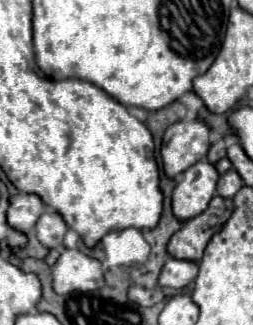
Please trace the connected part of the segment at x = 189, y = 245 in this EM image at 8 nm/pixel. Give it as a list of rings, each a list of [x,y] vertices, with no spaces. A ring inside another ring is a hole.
[[[215,196],[209,202],[209,208],[205,212],[183,222],[181,230],[175,232],[175,236],[171,236],[169,248],[167,248],[169,254],[173,258],[185,258],[185,260],[199,262],[211,236],[219,232],[221,226],[227,222],[231,214],[231,204],[233,204],[231,198]]]

